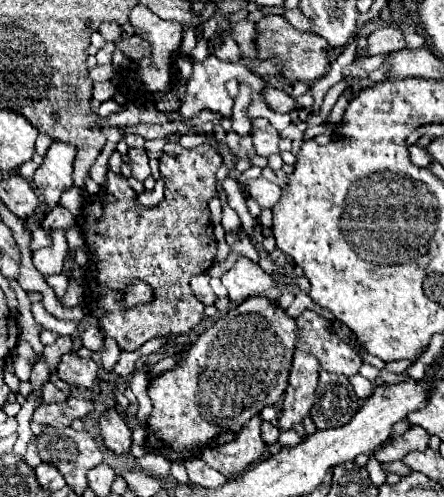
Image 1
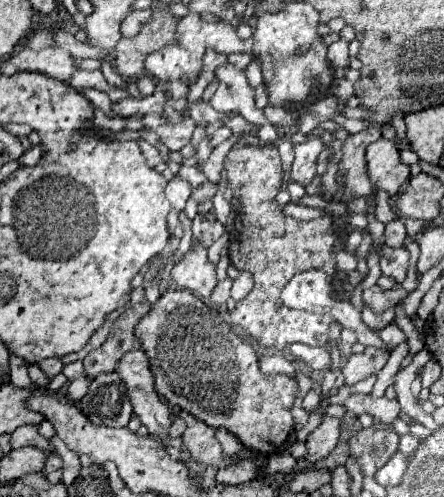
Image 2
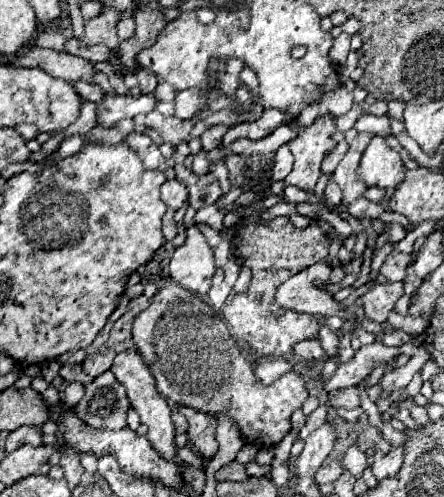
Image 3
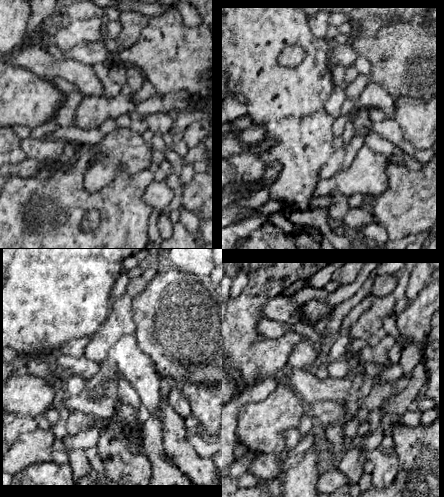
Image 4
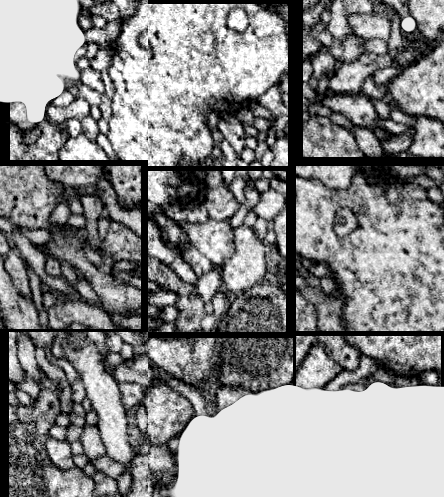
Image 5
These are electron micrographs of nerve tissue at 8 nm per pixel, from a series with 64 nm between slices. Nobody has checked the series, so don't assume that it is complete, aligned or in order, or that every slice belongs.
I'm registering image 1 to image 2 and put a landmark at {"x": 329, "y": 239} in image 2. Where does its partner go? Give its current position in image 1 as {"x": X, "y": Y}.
{"x": 114, "y": 239}

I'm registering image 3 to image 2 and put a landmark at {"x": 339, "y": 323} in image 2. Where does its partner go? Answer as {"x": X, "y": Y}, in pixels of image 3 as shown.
{"x": 339, "y": 323}

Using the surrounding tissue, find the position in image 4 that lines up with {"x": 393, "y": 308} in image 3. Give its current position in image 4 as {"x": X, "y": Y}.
{"x": 388, "y": 322}

